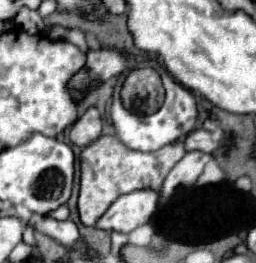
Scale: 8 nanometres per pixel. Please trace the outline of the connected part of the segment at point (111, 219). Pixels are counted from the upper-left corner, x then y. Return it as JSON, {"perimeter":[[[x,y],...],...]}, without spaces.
{"perimeter":[[[138,189],[126,195],[120,195],[108,211],[98,219],[96,227],[106,231],[120,231],[130,233],[138,225],[144,225],[150,221],[150,217],[156,213],[160,201],[160,193],[154,189]]]}

